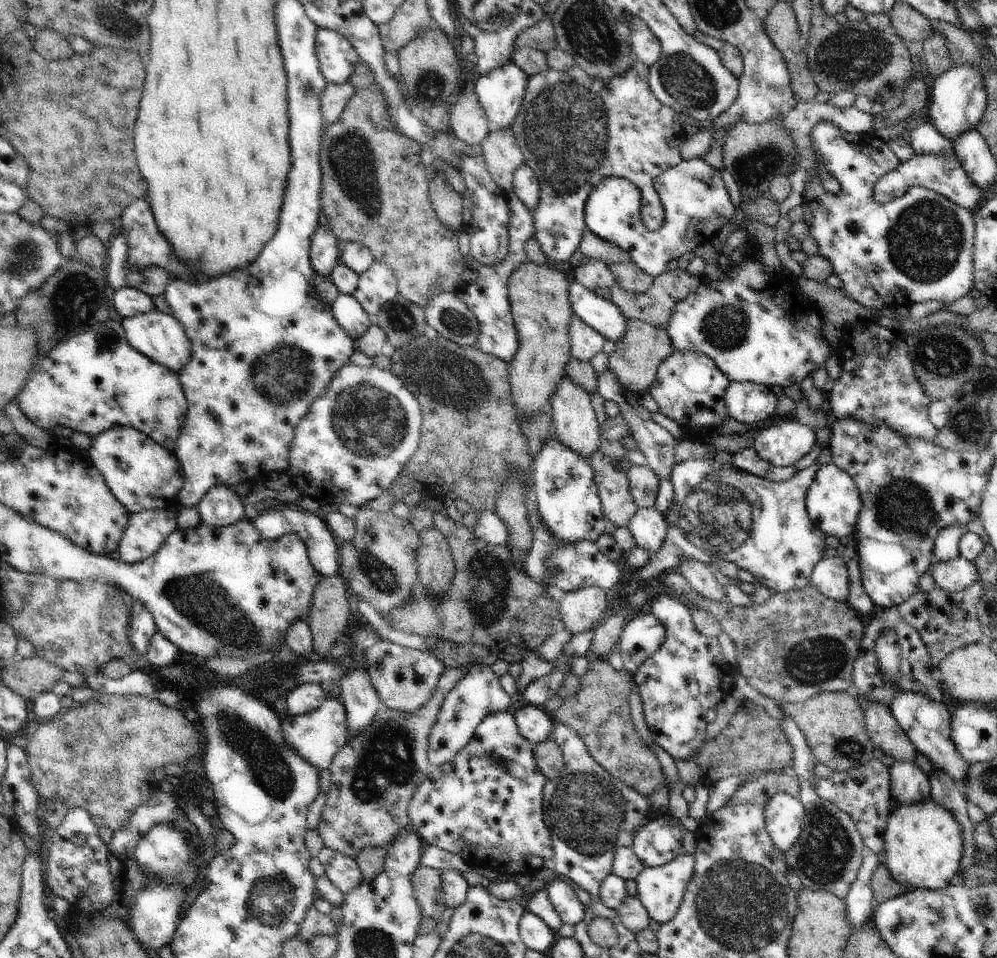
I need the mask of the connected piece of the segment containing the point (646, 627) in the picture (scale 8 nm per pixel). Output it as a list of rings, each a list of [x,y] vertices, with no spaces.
[[[638,613],[625,625],[616,651],[622,655],[624,670],[636,673],[665,642],[666,628],[653,613]]]

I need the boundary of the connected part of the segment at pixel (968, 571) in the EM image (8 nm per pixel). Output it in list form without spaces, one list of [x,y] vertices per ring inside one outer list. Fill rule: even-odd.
[[[963,557],[945,562],[934,561],[928,573],[934,577],[937,587],[950,593],[965,590],[981,580],[975,562]]]

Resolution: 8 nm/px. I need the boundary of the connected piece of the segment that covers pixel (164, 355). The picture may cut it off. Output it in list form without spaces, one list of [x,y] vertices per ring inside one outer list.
[[[151,311],[134,317],[127,317],[122,322],[127,342],[150,358],[153,362],[166,366],[173,372],[180,373],[191,358],[191,343],[184,326],[174,317],[160,311]]]

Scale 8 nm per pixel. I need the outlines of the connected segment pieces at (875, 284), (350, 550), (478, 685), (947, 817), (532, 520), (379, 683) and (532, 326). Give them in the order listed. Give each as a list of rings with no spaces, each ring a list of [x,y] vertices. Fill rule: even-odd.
[[[821,121],[811,131],[810,147],[817,162],[837,181],[839,190],[827,192],[818,177],[807,180],[804,201],[809,202],[813,213],[809,235],[818,242],[820,255],[832,262],[833,274],[844,283],[840,289],[844,298],[850,298],[860,306],[889,312],[930,301],[951,305],[969,296],[974,287],[972,242],[975,240],[975,215],[969,209],[923,187],[908,190],[904,197],[885,205],[875,202],[873,189],[876,182],[896,170],[901,161],[886,141],[877,138],[874,130],[861,134],[848,133],[832,122]]]
[[[360,508],[353,520],[356,528],[354,538],[349,542],[339,543],[338,574],[351,593],[356,594],[359,600],[368,601],[386,619],[388,613],[402,607],[411,598],[413,585],[418,580],[416,555],[420,547],[420,533],[414,529],[410,520],[395,516],[391,511],[378,513]]]
[[[477,663],[468,665],[467,674],[456,684],[456,687],[446,696],[440,708],[437,722],[429,735],[427,758],[430,768],[439,768],[445,763],[451,763],[454,756],[472,739],[474,730],[489,715],[499,711],[509,711],[512,696],[508,695],[499,684],[499,677],[490,666]]]
[[[925,799],[920,803],[900,803],[887,821],[884,834],[884,863],[890,875],[900,884],[906,885],[908,891],[914,889],[944,889],[949,883],[956,882],[956,876],[965,854],[962,826],[953,817],[953,813],[938,805],[934,800]]]
[[[528,510],[528,522],[534,535],[533,548],[528,554],[524,564],[521,564],[523,572],[540,584],[548,583],[553,592],[559,595],[569,591],[576,591],[585,587],[598,586],[604,591],[614,588],[622,577],[622,567],[603,556],[595,543],[581,541],[572,545],[564,545],[556,540],[554,534],[548,530],[544,520],[540,518],[538,510]]]
[[[386,640],[375,643],[365,653],[363,664],[382,705],[407,714],[418,713],[435,696],[440,678],[447,671],[445,663],[435,658],[430,650],[421,652]]]
[[[529,260],[521,263],[509,277],[507,292],[509,294],[511,315],[513,316],[519,340],[516,356],[514,356],[512,364],[509,365],[509,376],[512,400],[514,400],[518,420],[522,414],[538,414],[544,408],[544,404],[552,398],[560,378],[565,374],[566,365],[571,357],[569,324],[573,314],[569,300],[569,284],[568,278],[560,270],[550,268],[547,264],[539,266]]]

